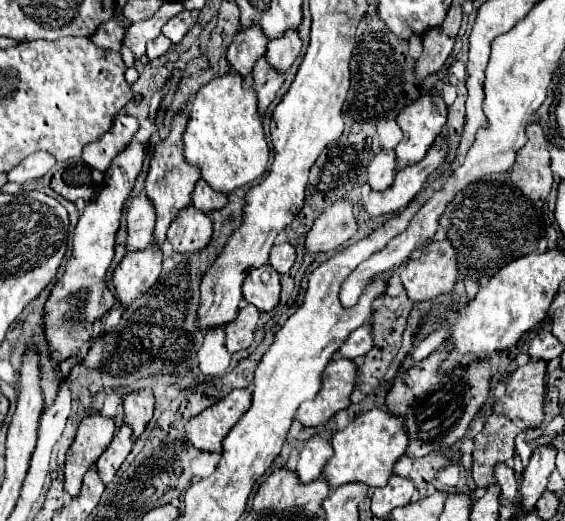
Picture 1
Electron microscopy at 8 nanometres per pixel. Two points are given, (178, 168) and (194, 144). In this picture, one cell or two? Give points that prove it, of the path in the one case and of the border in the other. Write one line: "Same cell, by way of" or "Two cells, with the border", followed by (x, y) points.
Two cells, with the border (188, 118), (187, 127), (183, 134), (184, 157), (190, 165), (198, 169), (198, 173), (201, 175), (201, 179), (195, 184), (193, 192)

